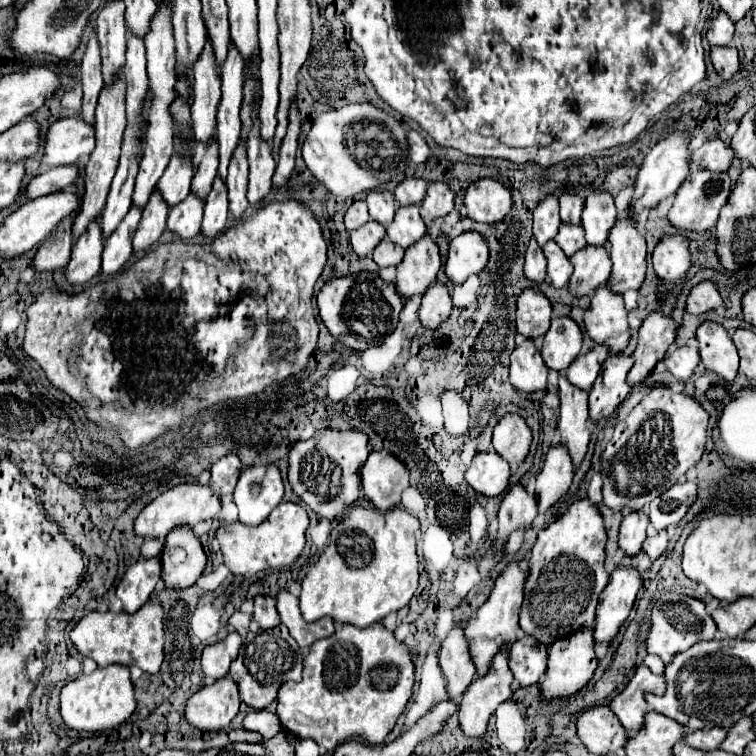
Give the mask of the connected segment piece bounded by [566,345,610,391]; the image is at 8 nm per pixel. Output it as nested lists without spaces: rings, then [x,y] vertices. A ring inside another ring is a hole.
[[[596,345],[592,351],[588,351],[586,355],[578,355],[576,361],[572,361],[572,365],[566,369],[566,377],[572,385],[580,387],[580,389],[590,389],[594,379],[600,373],[602,363],[606,361],[606,357],[610,357],[610,349],[608,345]]]

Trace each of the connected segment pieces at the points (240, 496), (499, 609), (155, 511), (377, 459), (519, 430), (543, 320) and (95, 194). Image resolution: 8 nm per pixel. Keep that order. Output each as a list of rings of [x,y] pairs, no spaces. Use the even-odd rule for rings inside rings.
[[[274,463],[246,467],[234,489],[240,521],[246,525],[260,525],[282,501],[282,495],[282,475]]]
[[[528,559],[524,561],[510,561],[504,571],[498,575],[496,585],[488,597],[488,601],[476,611],[476,617],[470,619],[468,627],[466,627],[466,637],[472,645],[472,659],[478,667],[478,675],[484,675],[492,663],[492,657],[498,653],[498,649],[504,643],[512,643],[518,639],[518,613],[520,613],[520,605],[524,599],[524,583],[528,579],[530,571],[528,571]]]
[[[182,483],[182,485],[176,485],[176,487],[168,489],[168,491],[164,491],[152,503],[148,503],[142,509],[142,513],[138,515],[138,519],[134,523],[134,531],[136,531],[136,535],[140,535],[144,539],[150,539],[150,537],[164,539],[168,529],[172,529],[174,525],[190,525],[190,527],[194,527],[200,521],[214,519],[218,509],[220,509],[220,495],[212,487],[198,485],[198,483]]]
[[[386,449],[370,451],[362,467],[362,489],[372,505],[380,511],[392,509],[400,501],[400,493],[408,487],[410,471]]]
[[[506,413],[494,427],[492,445],[496,453],[516,469],[528,455],[532,443],[532,433],[526,425],[526,419],[518,413]]]
[[[524,289],[518,297],[518,309],[516,309],[516,329],[524,337],[540,337],[550,327],[550,311],[552,305],[548,297],[536,289]]]
[[[122,75],[114,77],[112,85],[104,85],[98,97],[96,107],[96,149],[90,153],[84,169],[84,197],[82,197],[82,209],[74,219],[72,235],[74,239],[82,237],[88,231],[88,225],[96,221],[104,209],[104,201],[112,183],[112,177],[116,173],[118,161],[120,161],[120,147],[122,147],[122,135],[126,129],[126,81]]]

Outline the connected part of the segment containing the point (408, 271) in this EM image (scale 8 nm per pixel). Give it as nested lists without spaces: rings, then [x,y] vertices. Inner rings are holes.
[[[426,233],[420,241],[410,245],[400,261],[396,291],[402,297],[412,297],[416,293],[424,293],[434,281],[442,267],[438,243]]]

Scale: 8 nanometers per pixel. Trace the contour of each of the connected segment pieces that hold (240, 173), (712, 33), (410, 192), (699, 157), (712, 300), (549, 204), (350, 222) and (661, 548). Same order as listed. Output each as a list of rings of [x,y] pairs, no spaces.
[[[236,149],[236,157],[232,157],[228,167],[228,201],[230,201],[230,215],[232,219],[240,221],[248,209],[246,199],[246,185],[248,185],[248,161],[246,149]]]
[[[718,11],[714,19],[710,19],[710,25],[706,29],[706,37],[710,45],[730,45],[734,37],[734,23],[732,19],[724,13]]]
[[[406,177],[404,181],[400,181],[394,189],[394,197],[398,203],[408,205],[408,203],[420,203],[426,195],[426,187],[428,183],[420,177]]]
[[[718,137],[706,141],[700,149],[692,153],[692,165],[712,171],[726,171],[732,159],[734,159],[734,149]]]
[[[700,281],[688,293],[688,299],[686,299],[686,311],[692,315],[706,313],[710,309],[716,309],[718,305],[722,305],[722,297],[712,281]]]
[[[548,195],[542,199],[534,211],[534,237],[540,241],[540,245],[546,245],[550,239],[556,237],[560,227],[560,215],[558,215],[558,197]]]
[[[364,199],[354,201],[354,203],[350,205],[350,209],[346,211],[346,215],[344,215],[344,223],[346,223],[346,229],[348,229],[348,231],[358,229],[358,227],[364,225],[368,219],[370,219],[370,215],[368,215],[368,205],[366,205]]]
[[[650,527],[650,529],[648,529],[648,537],[646,537],[646,541],[644,541],[644,551],[646,551],[646,553],[650,555],[650,559],[654,561],[654,559],[658,559],[658,557],[666,551],[668,541],[670,541],[670,537],[668,537],[666,531],[658,531],[658,529]]]

